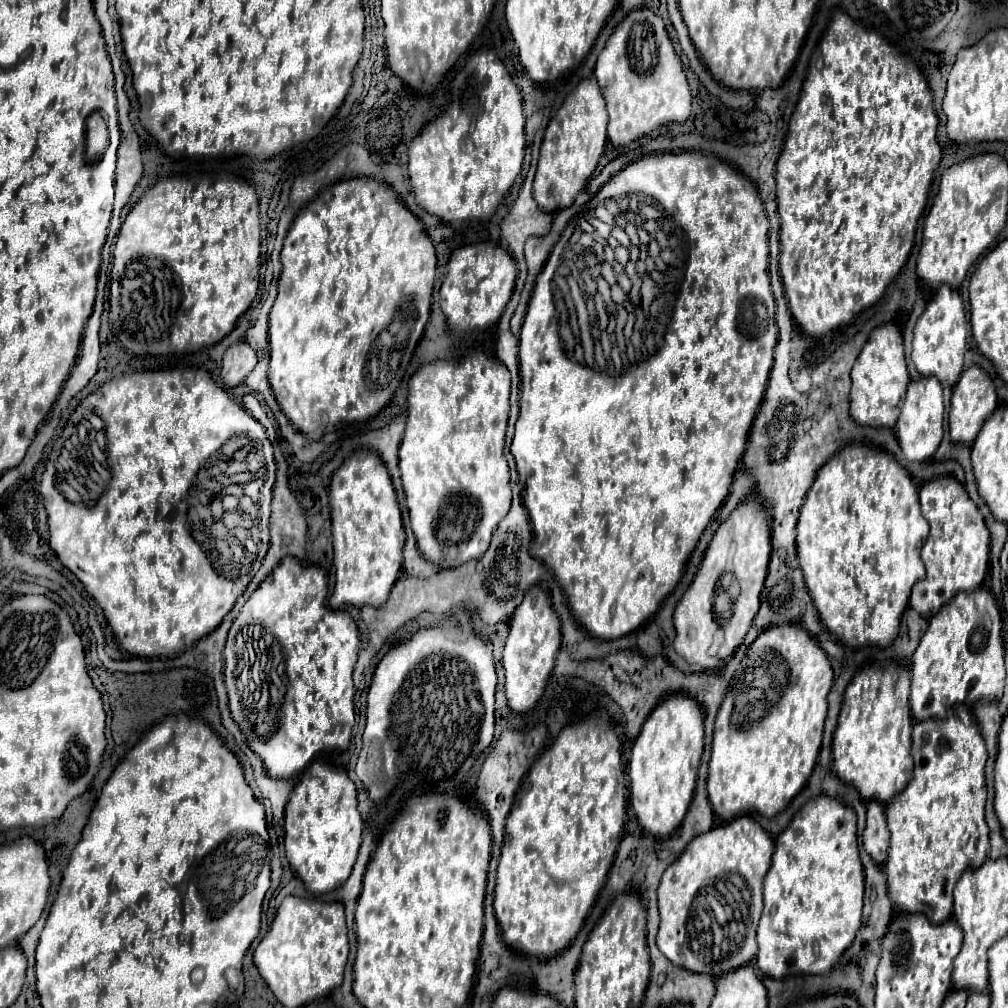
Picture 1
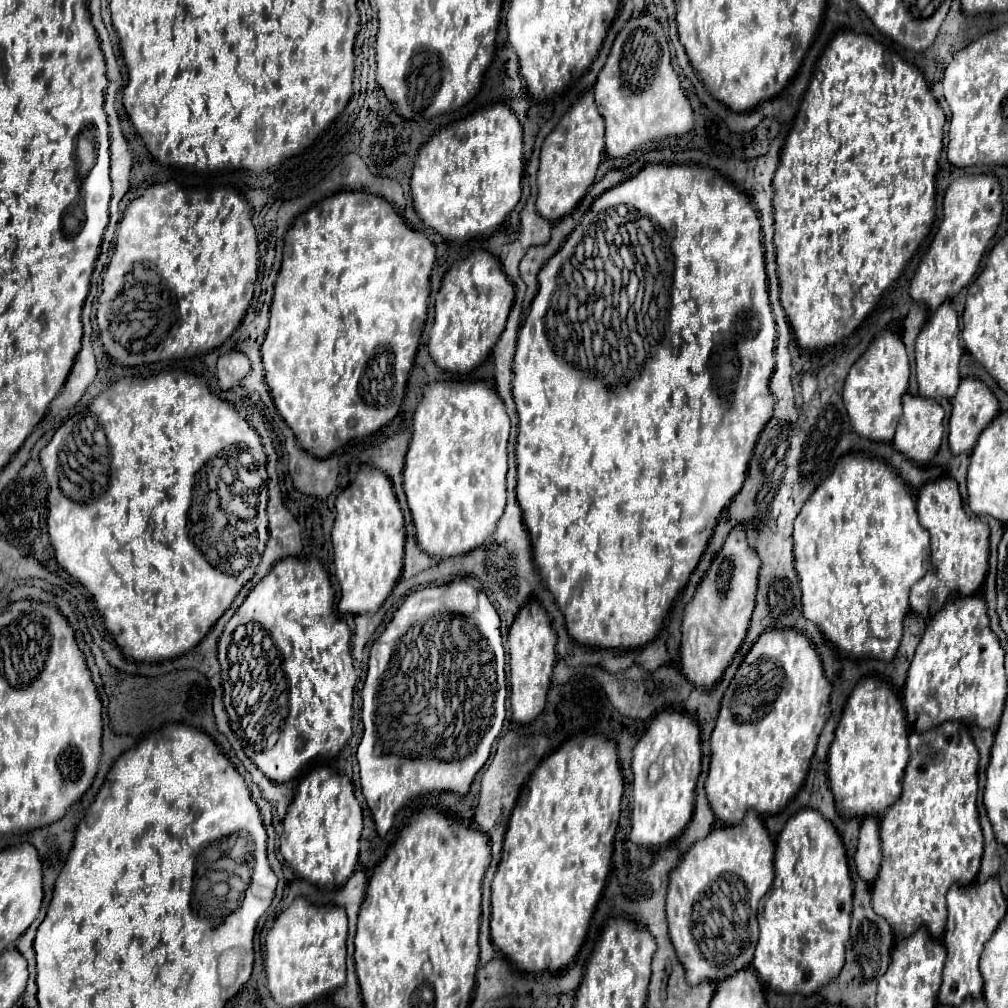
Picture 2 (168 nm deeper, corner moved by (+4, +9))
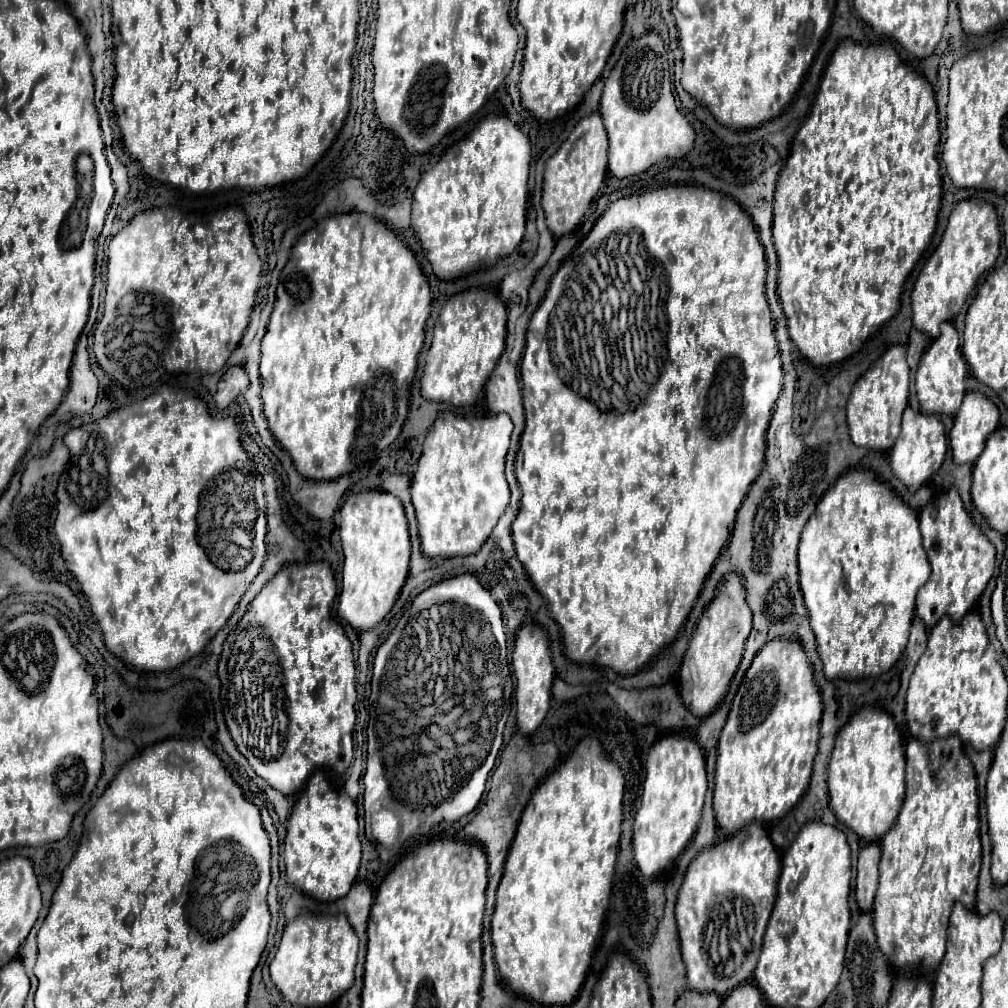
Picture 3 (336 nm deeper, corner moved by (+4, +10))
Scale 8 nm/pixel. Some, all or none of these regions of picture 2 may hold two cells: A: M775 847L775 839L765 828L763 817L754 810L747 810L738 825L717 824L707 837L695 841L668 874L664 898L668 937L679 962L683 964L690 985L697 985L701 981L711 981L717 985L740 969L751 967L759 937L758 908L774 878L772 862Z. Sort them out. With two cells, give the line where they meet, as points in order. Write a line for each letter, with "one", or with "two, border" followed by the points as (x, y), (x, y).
A: one

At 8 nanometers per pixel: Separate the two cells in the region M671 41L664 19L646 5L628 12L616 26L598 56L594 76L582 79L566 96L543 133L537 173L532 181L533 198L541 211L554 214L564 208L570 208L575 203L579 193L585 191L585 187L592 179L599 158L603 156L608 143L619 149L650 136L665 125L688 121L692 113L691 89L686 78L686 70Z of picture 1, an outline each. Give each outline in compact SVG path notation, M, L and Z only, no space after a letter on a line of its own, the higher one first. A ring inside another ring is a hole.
M643 5L628 12L616 26L604 49L600 52L594 76L601 89L608 113L608 143L615 148L629 146L636 140L650 136L659 128L672 123L686 123L692 113L691 89L686 78L686 70L674 50L664 19L652 9Z
M596 78L582 79L566 96L543 133L537 173L532 181L533 198L541 211L554 214L575 203L579 193L588 186L599 158L603 156L608 144L607 133L607 107Z

